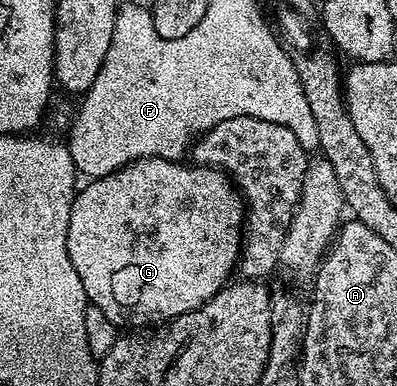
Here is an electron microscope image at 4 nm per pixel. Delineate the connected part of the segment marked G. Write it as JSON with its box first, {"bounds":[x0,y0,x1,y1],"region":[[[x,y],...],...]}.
{"bounds":[67,156,245,330],"region":[[[160,156],[141,158],[134,160],[132,164],[126,164],[124,168],[118,168],[108,176],[88,179],[87,185],[83,189],[80,187],[74,193],[67,240],[69,259],[73,262],[73,270],[77,270],[77,278],[81,278],[81,286],[85,286],[90,307],[101,310],[101,314],[105,314],[105,318],[109,318],[109,322],[113,322],[120,330],[143,330],[148,326],[158,326],[168,320],[175,320],[181,314],[189,314],[189,310],[197,310],[205,302],[213,299],[232,279],[236,271],[241,251],[241,233],[245,228],[243,197],[227,173],[210,166],[192,166],[190,163],[187,163],[188,165],[183,163],[166,160]]]}

